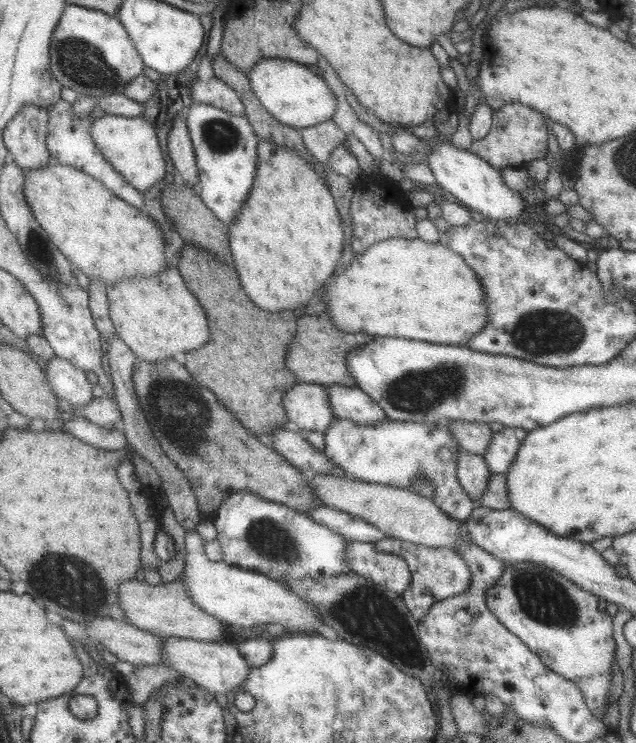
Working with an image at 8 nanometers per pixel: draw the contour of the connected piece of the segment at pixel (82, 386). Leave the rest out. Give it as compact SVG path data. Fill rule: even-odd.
M59 355L44 364L58 398L75 407L89 405L94 400L93 384L81 367Z

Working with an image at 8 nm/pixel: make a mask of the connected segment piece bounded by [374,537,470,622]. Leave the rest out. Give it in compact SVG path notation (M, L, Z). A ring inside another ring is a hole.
M393 537L382 538L381 541L375 541L374 545L377 552L395 554L406 562L410 572L410 581L401 597L418 622L427 614L434 602L462 594L470 587L468 566L451 547L423 546Z

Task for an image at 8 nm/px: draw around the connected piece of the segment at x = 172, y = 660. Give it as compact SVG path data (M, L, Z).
M165 637L162 640L163 659L165 663L183 674L188 681L197 686L206 688L213 694L229 696L230 692L237 691L247 682L251 673L251 664L238 646L226 642L203 642L192 638Z

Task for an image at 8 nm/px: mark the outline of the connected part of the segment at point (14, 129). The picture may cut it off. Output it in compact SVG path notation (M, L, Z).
M25 105L4 130L5 144L25 172L54 161L48 149L49 130L49 107L39 105Z

